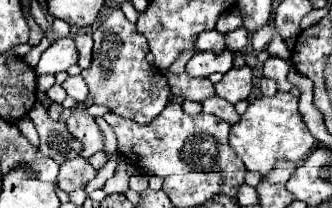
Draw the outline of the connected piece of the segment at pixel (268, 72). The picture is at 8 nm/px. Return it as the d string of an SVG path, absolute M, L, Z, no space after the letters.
M269 58L263 66L263 74L265 78L271 78L277 82L279 90L291 90L291 82L287 80L287 74L291 70L291 64L287 64L281 58Z

